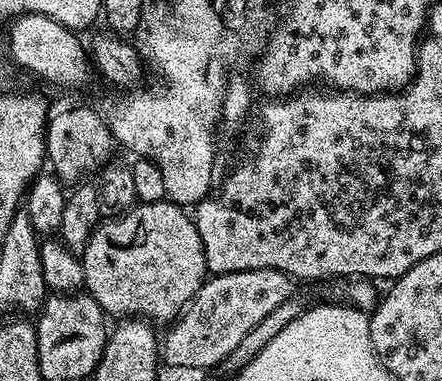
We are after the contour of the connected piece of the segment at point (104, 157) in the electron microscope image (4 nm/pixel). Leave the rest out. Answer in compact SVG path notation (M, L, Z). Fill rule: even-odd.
M64 109L61 113L53 112L48 119L48 132L46 134L46 161L51 172L55 173L65 183L80 183L91 173L99 174L109 162L113 160L114 138L103 116L92 109Z

